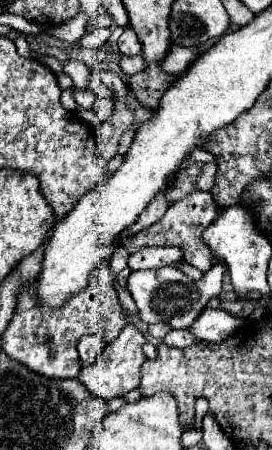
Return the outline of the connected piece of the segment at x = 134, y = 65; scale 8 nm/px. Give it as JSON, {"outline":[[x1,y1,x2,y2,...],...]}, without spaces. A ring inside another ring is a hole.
{"outline":[[141,53,135,55,135,57,121,57,121,59,119,59,119,65,121,65,121,69,123,69,125,73,135,75,135,73,139,73,139,71,145,69,145,59,143,59]]}

